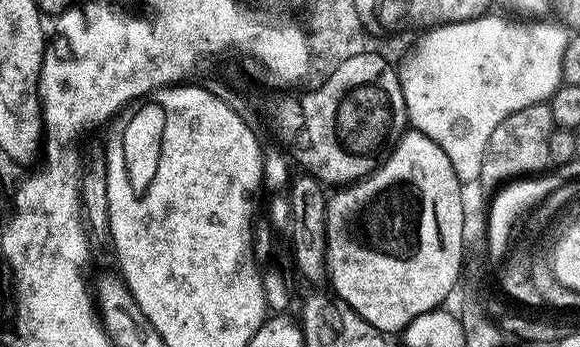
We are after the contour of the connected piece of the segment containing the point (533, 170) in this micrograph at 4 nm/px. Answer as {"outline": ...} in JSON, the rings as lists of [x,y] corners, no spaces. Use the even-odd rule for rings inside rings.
{"outline":[[[537,102],[519,112],[508,114],[503,124],[499,124],[495,132],[491,132],[491,140],[487,140],[487,152],[483,156],[482,168],[484,181],[492,188],[497,188],[513,179],[548,171],[551,163],[547,144],[551,140],[554,128],[551,108],[545,102]]]}

